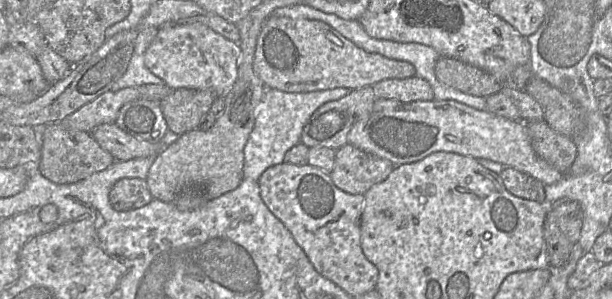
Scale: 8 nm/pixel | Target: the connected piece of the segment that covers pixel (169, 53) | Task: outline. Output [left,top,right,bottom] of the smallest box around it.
[144,23,242,97]

